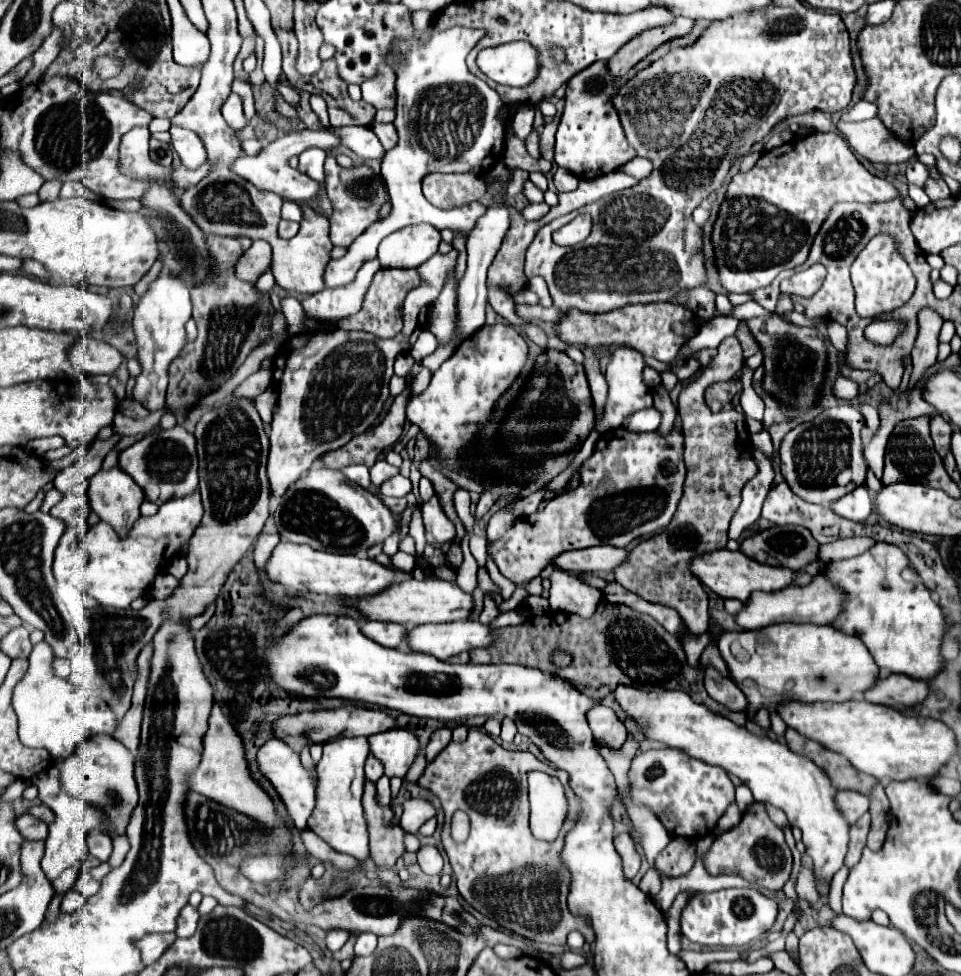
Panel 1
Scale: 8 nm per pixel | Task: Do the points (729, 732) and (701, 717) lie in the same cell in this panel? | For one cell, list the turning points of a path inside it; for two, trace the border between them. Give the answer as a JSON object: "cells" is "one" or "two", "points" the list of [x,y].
{"cells":"one","points":[[715,731]]}

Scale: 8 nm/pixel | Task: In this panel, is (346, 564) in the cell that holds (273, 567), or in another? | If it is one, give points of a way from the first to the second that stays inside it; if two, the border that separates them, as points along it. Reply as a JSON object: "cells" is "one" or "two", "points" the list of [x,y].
{"cells":"one","points":[[312,572]]}

